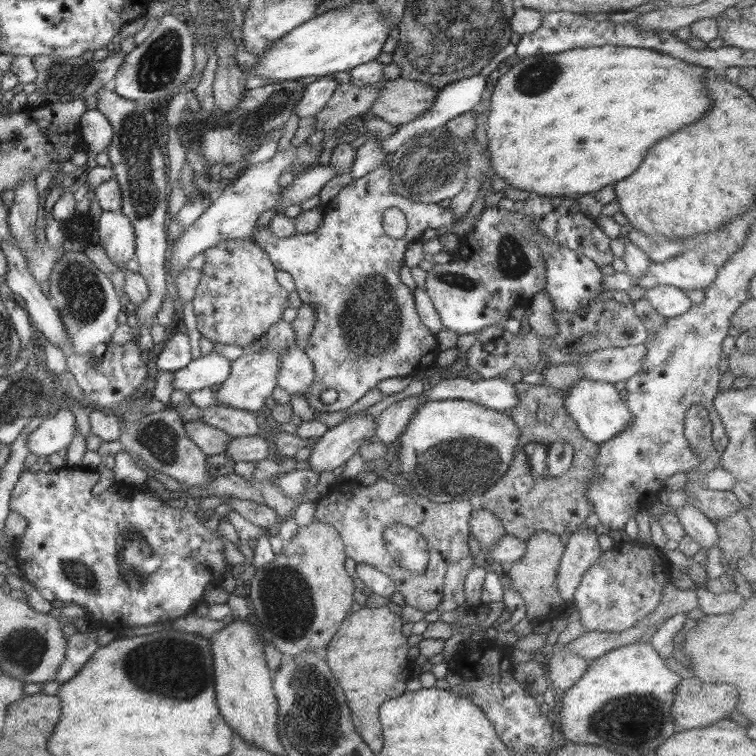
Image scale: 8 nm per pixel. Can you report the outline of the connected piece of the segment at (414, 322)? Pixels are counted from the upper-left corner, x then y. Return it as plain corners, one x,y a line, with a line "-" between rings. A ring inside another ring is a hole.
387,164
381,165
379,168
372,170
369,174
361,176
361,178
353,179
348,185
343,187
343,189
332,199
327,202
323,207
323,222
321,226
309,234
295,234
289,236
288,238
277,239
269,233
267,226
256,227
253,229
252,238
253,242
263,248
268,256
268,260
271,265
275,268
275,271
287,272
291,275
294,282
295,292
297,292
302,304
308,304
314,310
315,322
312,328
312,332
307,339
307,344
303,348
306,357
311,361
313,367
313,380
309,385
309,388
304,392
304,399
309,403
309,406
314,410
314,412
337,412
337,410
345,410
349,408
355,402
360,402
363,395
368,390
371,390
374,386
378,386
381,380
393,377
409,377
417,374
421,374
434,366
434,361
437,353
440,352
438,349
438,342
436,341
436,336
431,334
424,324
420,321
418,314
416,313
414,307
414,296
410,288
407,288
401,281
399,276
399,270
404,267
403,258
404,252
410,243
418,242
421,234
427,229
439,229
445,228
453,224
453,214
449,212
448,209
440,208
437,203
435,204
421,204
421,202
411,202
397,192
395,186
393,186
392,178
390,175
390,169
-
389,206
397,206
397,209
403,210
403,214
407,214
407,230
405,230
405,236
401,238
390,238
384,234
381,228
381,218
383,216
383,211
-
327,388
333,388
337,392
337,398
334,403
323,404
319,399
319,394

